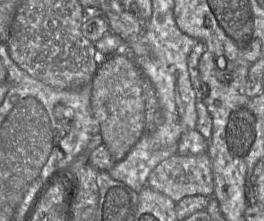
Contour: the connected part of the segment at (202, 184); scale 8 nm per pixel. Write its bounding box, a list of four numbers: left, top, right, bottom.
[147,153,214,203]

